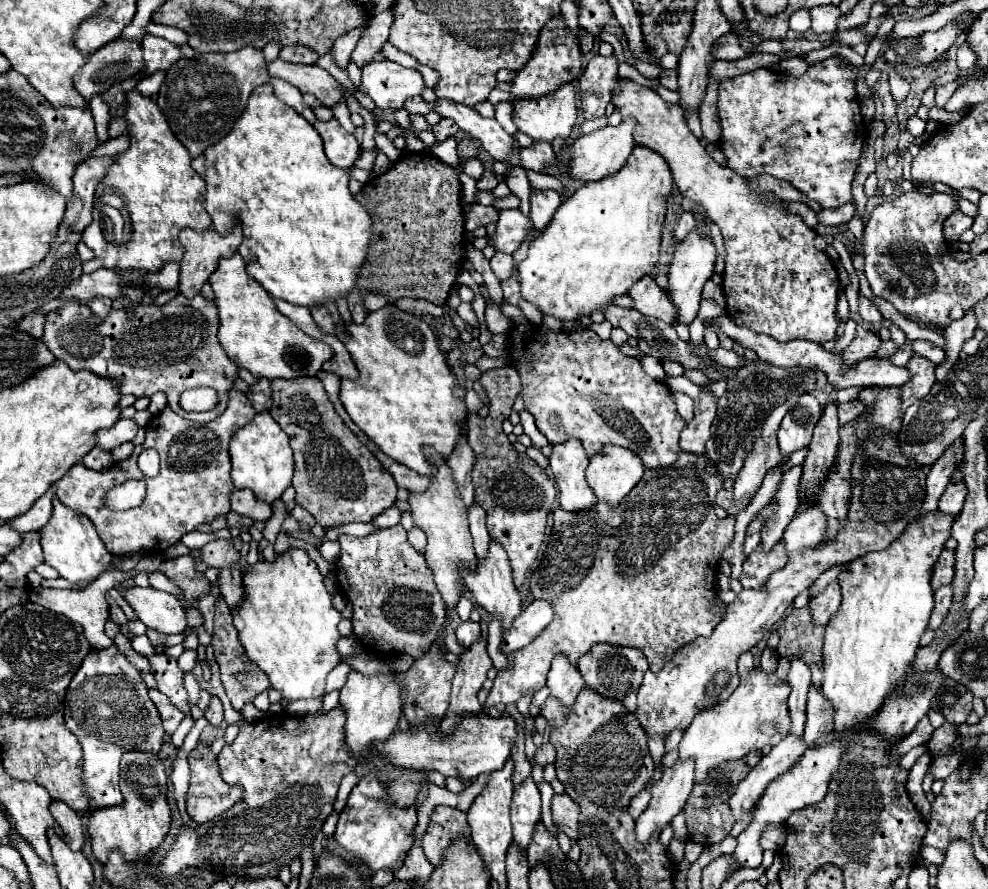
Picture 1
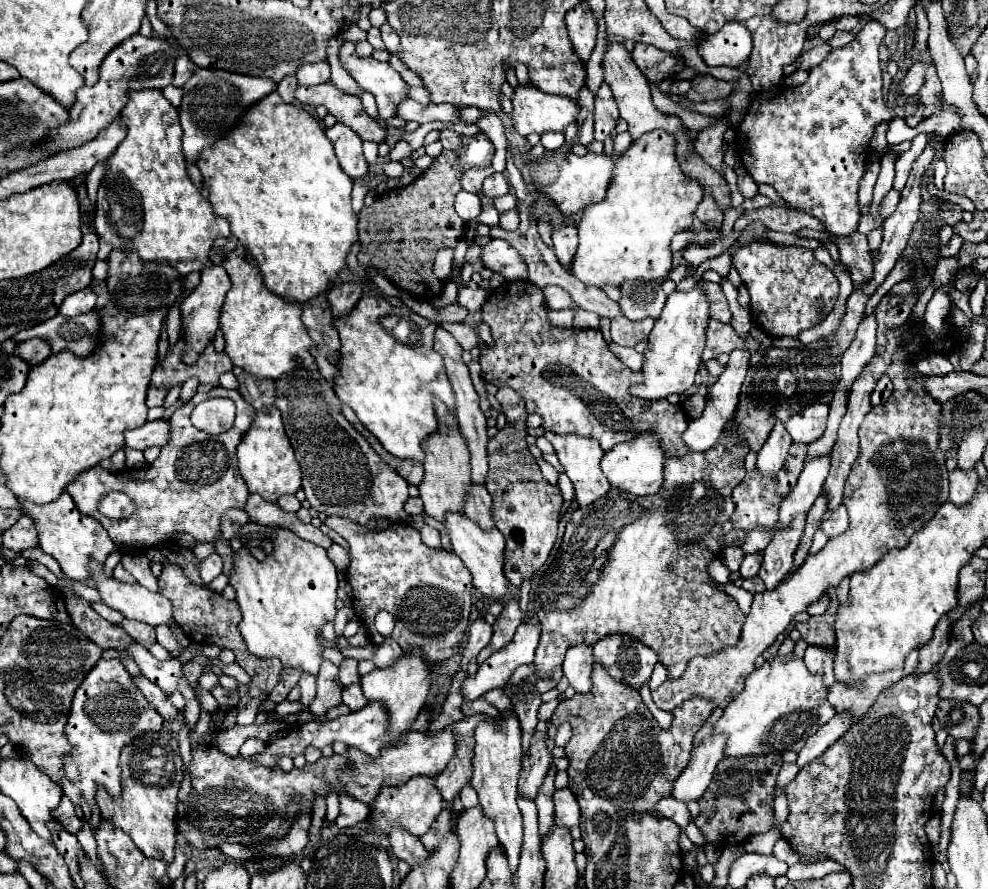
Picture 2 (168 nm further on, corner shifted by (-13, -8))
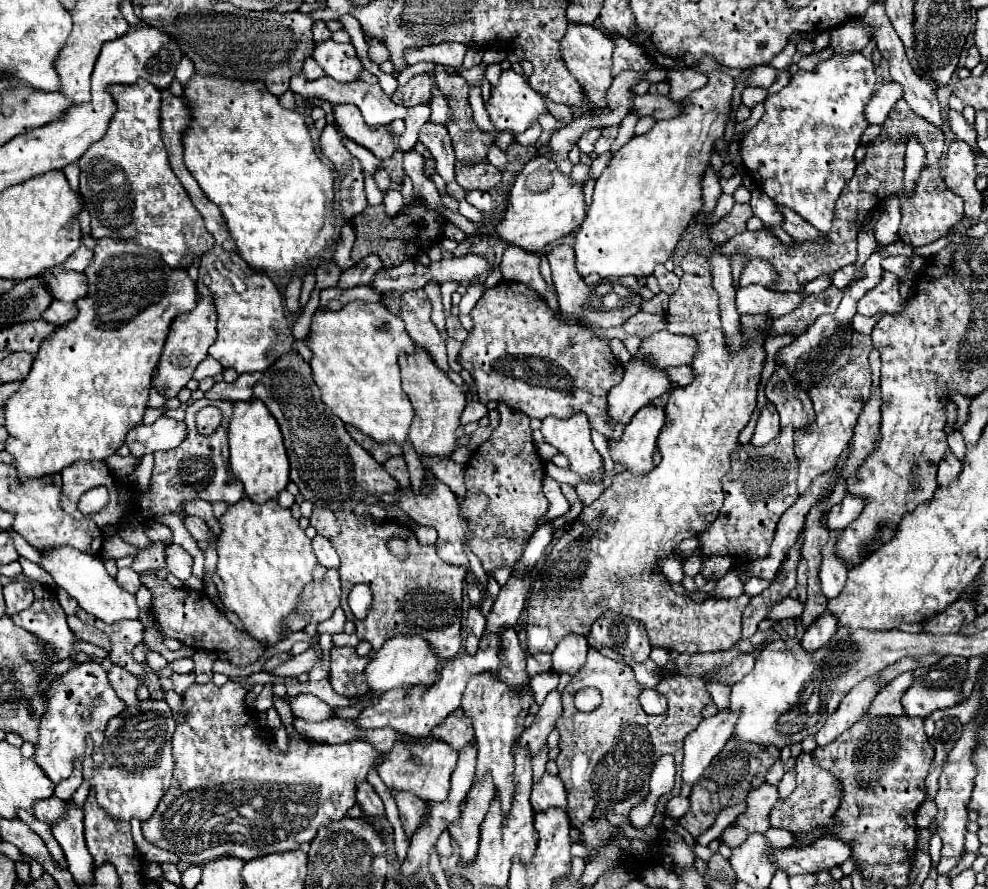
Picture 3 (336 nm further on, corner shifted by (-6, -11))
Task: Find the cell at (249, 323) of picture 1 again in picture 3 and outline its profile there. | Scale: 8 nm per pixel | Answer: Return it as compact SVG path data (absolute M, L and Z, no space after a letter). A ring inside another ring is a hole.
M204 254L200 262L200 276L198 276L198 292L210 294L216 314L218 314L218 338L210 346L210 356L216 358L222 366L234 368L238 374L244 372L258 372L266 370L278 356L292 352L292 332L288 326L288 318L282 306L282 296L276 290L274 282L264 272L254 272L252 268L244 266L244 284L248 286L242 294L234 292L230 278L220 274L214 262L244 262L232 254ZM256 286L256 288L254 288ZM238 366L238 368L236 368Z

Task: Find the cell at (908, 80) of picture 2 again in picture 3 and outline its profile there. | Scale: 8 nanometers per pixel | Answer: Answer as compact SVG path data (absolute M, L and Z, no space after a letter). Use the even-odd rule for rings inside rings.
M888 82L888 84L882 84L872 100L868 102L866 110L864 110L864 116L866 116L866 122L868 124L882 124L888 116L888 112L892 110L892 106L902 98L902 86L900 84L894 84L894 82Z

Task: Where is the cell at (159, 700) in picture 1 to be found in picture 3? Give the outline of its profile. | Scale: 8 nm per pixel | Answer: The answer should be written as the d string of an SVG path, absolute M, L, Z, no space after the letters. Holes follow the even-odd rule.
M112 666L108 670L108 680L112 684L112 688L116 690L118 698L124 700L128 706L134 706L134 704L140 704L138 696L136 696L136 686L140 684L136 676L132 676L130 672L126 672L124 668L118 668L118 666Z

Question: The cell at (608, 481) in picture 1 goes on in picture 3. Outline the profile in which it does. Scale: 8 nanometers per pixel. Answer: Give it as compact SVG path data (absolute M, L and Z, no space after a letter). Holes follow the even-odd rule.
M644 406L634 414L634 420L624 428L620 442L610 442L610 456L620 462L634 476L648 474L652 464L652 454L656 450L656 438L668 424L664 406Z

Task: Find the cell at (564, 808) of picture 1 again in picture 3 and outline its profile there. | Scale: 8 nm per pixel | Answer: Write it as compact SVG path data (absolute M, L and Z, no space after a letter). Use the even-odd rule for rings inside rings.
M544 772L544 776L532 786L530 804L536 812L544 812L550 806L566 808L566 790L562 780L550 772Z

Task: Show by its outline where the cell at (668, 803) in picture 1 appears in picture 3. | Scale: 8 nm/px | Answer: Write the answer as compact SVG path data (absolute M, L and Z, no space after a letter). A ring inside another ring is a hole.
M730 708L716 712L712 718L706 718L698 724L694 732L690 732L684 740L684 782L694 784L712 758L722 752L728 738L734 734L734 726L738 720L738 712L730 712Z

